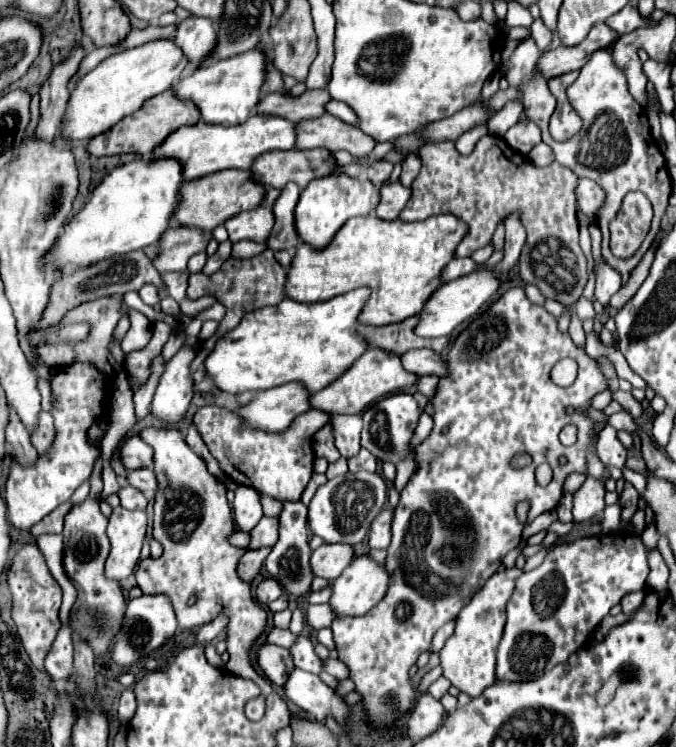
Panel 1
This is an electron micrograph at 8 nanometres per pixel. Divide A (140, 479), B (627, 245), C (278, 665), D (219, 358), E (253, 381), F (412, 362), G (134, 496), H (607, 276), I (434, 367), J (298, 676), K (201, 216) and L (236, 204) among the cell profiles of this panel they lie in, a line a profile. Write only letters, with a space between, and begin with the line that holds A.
A
B
C
D E
F I
G
H
J
K L

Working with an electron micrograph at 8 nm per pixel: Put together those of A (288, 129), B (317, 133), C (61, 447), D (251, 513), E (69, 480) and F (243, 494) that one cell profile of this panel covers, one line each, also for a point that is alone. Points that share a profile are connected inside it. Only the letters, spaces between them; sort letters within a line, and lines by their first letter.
A
B
C E
D F

